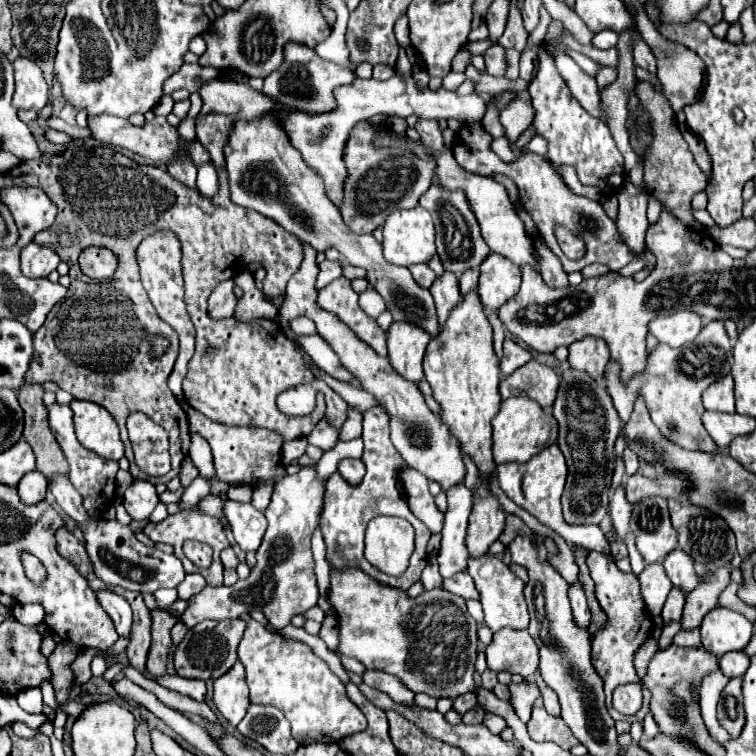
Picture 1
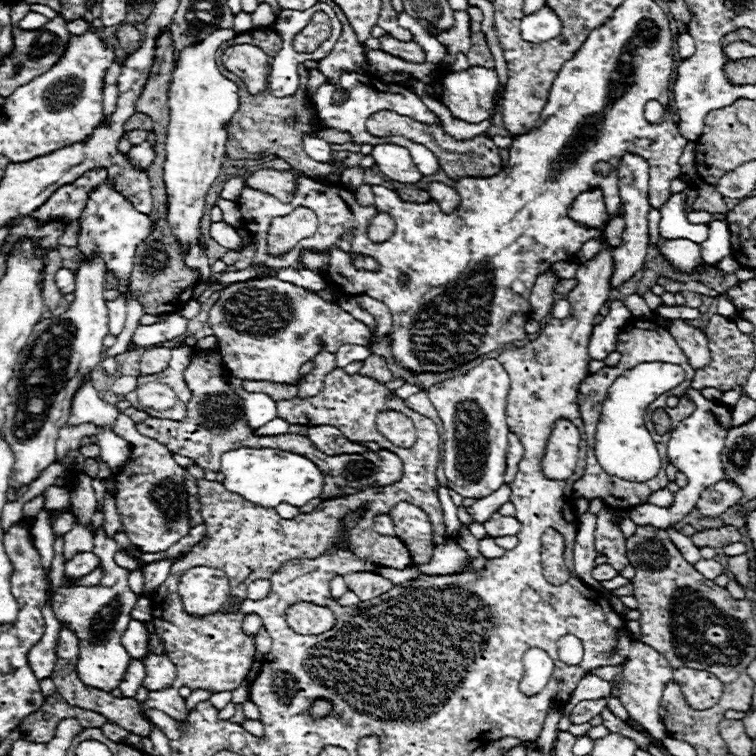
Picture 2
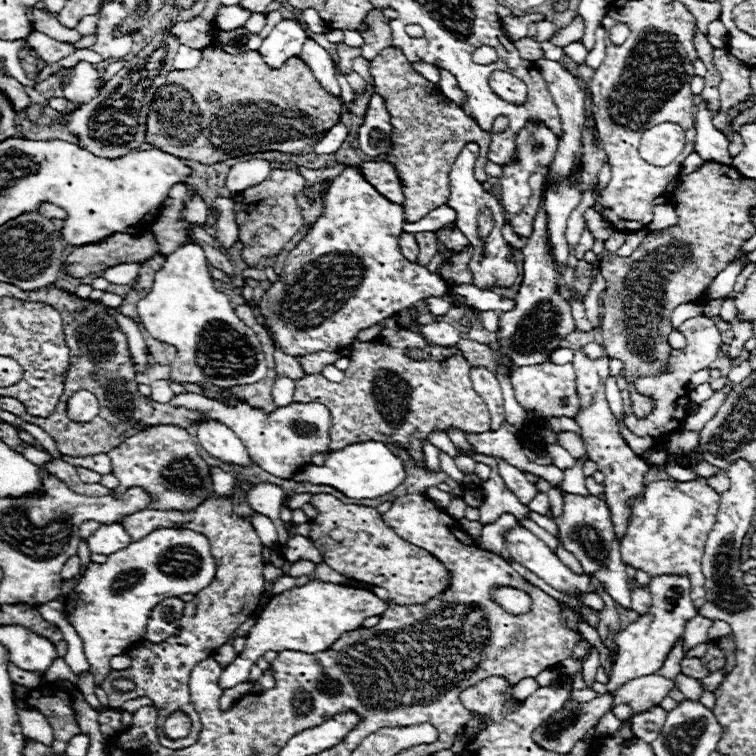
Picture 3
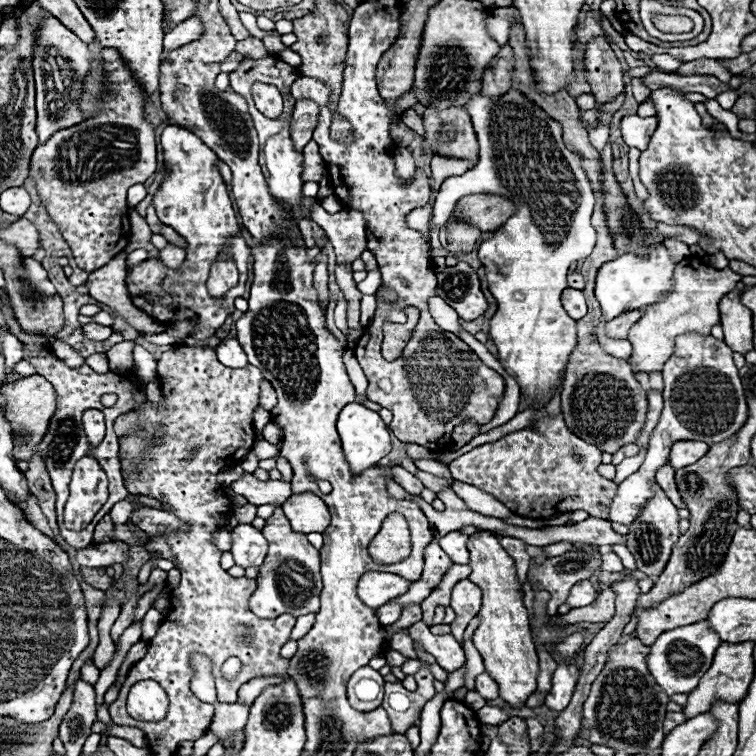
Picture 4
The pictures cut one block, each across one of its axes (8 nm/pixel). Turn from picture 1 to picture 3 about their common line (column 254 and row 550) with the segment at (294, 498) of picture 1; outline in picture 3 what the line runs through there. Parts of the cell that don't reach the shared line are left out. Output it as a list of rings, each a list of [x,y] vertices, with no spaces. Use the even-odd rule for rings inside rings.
[[[564,494],[564,510],[562,516],[554,518],[548,510],[548,518],[552,518],[558,526],[558,542],[564,550],[572,552],[576,560],[582,564],[586,574],[594,574],[596,570],[608,564],[610,544],[614,540],[614,526],[610,520],[608,504],[596,496],[578,496],[578,494]]]

